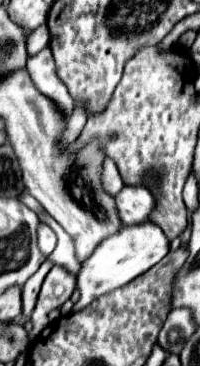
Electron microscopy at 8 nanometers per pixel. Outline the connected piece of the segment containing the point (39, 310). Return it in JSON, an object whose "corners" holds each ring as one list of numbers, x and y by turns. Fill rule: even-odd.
{"corners":[[53,267,47,273,37,305,35,305,35,311,31,315,33,329,29,331,29,339,35,339,47,327,49,311,59,309,71,297,73,289,75,289,75,277,67,273,63,267]]}

